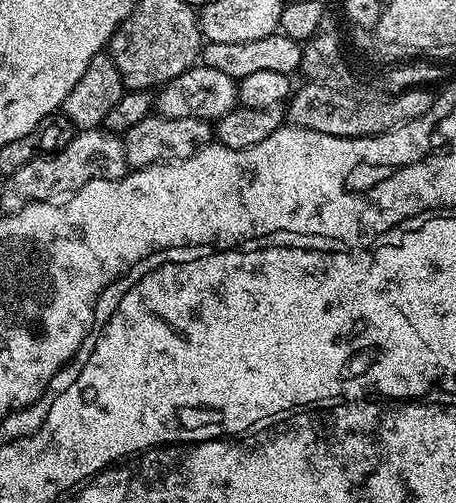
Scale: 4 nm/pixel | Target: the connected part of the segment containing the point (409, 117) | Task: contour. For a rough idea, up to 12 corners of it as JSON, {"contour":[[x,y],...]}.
{"contour":[[298,86],[292,126],[331,137],[382,135],[423,117],[429,96],[358,102]]}

